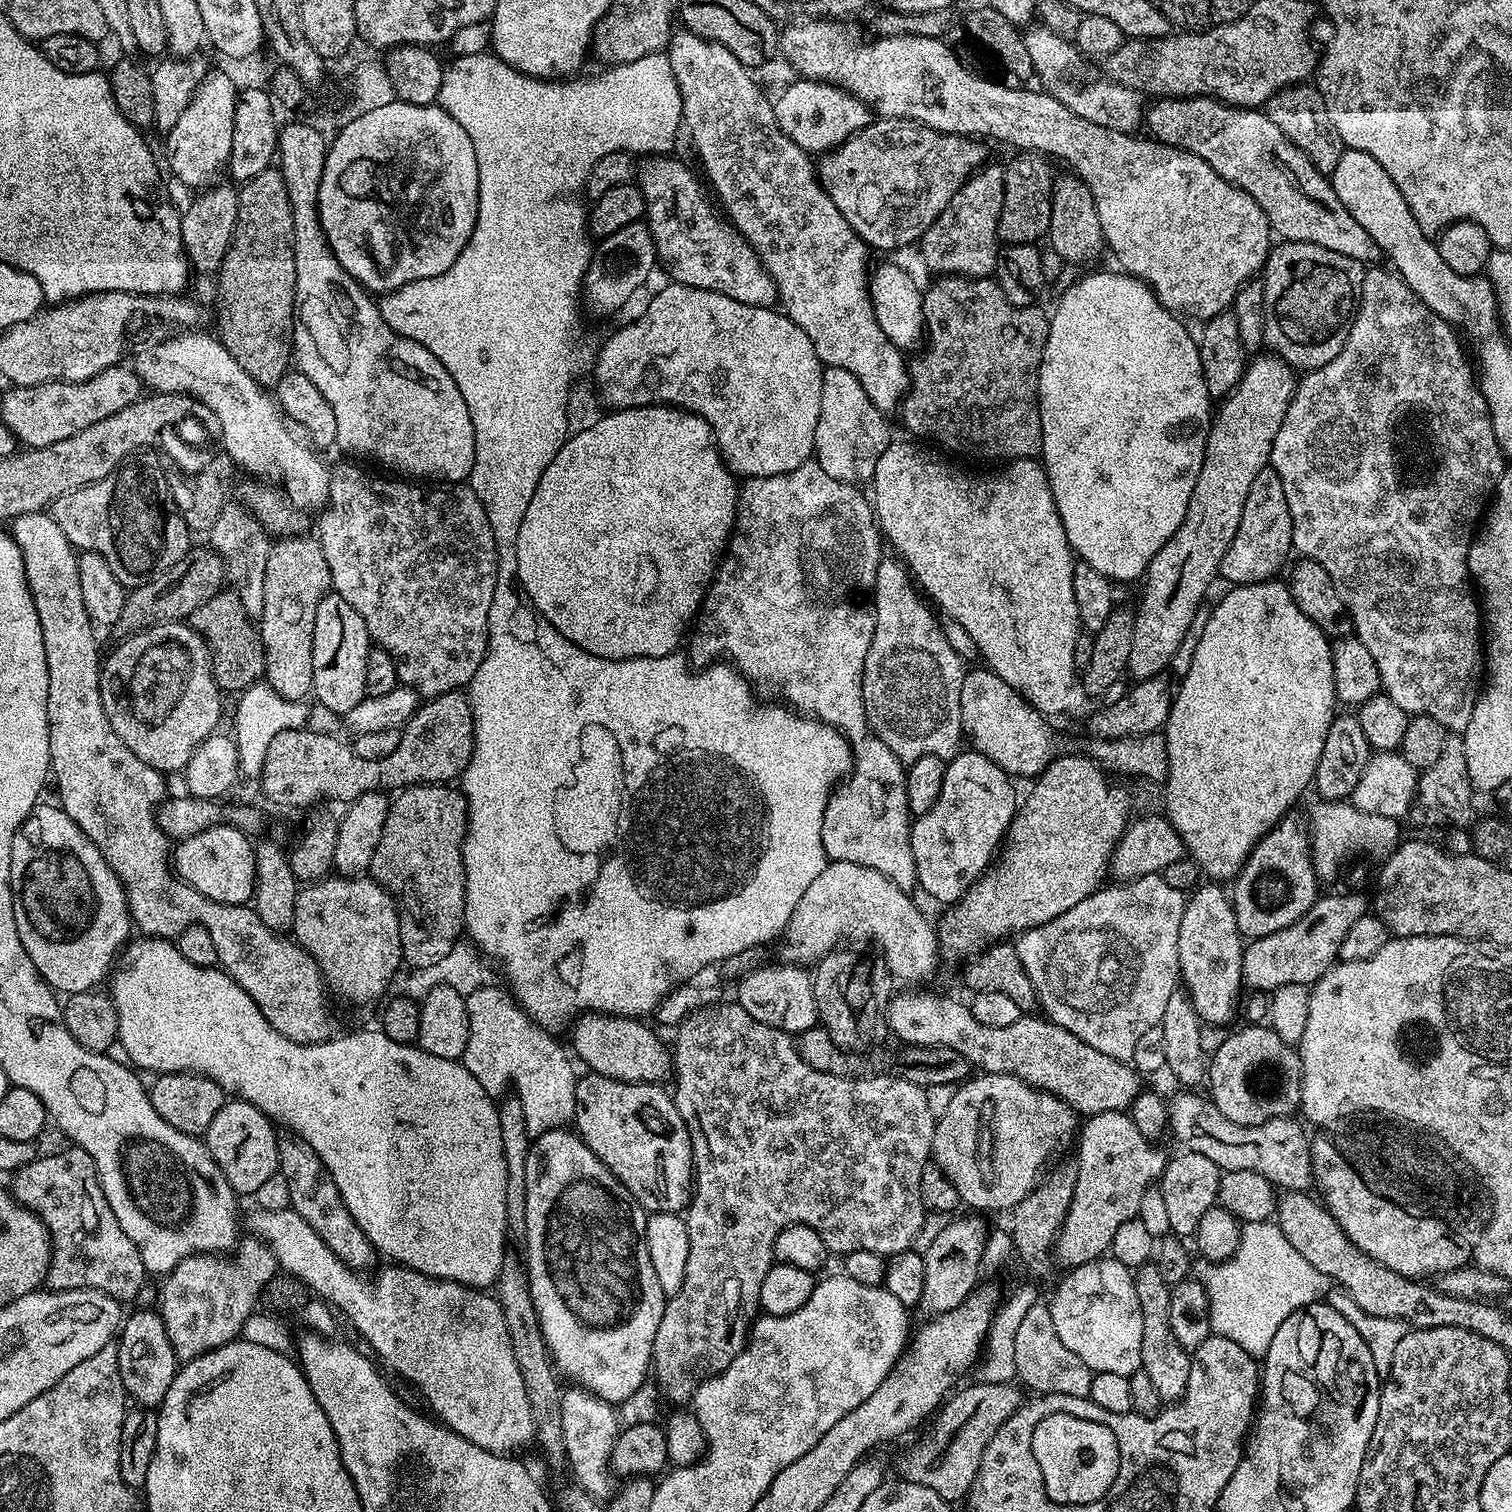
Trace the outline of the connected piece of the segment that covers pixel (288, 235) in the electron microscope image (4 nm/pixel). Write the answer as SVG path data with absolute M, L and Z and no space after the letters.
M273 166L262 170L262 174L258 174L258 178L247 181L239 189L240 197L238 198L238 222L234 226L234 238L232 245L228 247L228 253L224 255L224 261L220 263L216 280L216 296L220 299L220 332L218 338L226 346L226 350L230 350L230 354L234 358L234 362L238 362L238 366L242 366L242 370L246 370L246 374L250 374L250 378L254 378L254 382L258 382L260 387L265 390L275 389L280 383L280 379L290 370L293 363L293 344L295 330L295 258L292 243L294 242L294 219L291 213L290 198L287 197L286 182L283 180L283 174L279 167Z

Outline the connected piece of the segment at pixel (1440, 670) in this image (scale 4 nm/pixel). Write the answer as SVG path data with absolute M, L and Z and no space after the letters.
M1380 266L1369 267L1364 273L1360 311L1352 324L1348 343L1338 358L1299 377L1296 395L1292 397L1286 418L1282 420L1278 438L1274 438L1270 466L1278 478L1282 478L1282 490L1286 490L1286 506L1290 506L1292 519L1292 547L1297 553L1300 552L1301 557L1318 562L1322 570L1330 574L1330 582L1334 582L1334 590L1338 590L1350 614L1356 639L1366 646L1366 650L1370 650L1370 655L1378 665L1381 689L1394 698L1394 702L1398 702L1398 706L1402 706L1409 717L1429 716L1448 729L1449 733L1462 734L1466 726L1470 726L1470 714L1474 714L1482 677L1485 675L1482 608L1474 591L1474 581L1468 574L1468 547L1472 545L1472 537L1489 507L1496 483L1505 470L1506 457L1498 446L1488 403L1480 392L1478 376L1469 357L1468 360L1464 357L1457 329L1438 318L1434 310L1427 308L1418 294L1414 294L1414 290L1410 290L1410 286L1406 286L1406 282L1395 271L1376 267Z

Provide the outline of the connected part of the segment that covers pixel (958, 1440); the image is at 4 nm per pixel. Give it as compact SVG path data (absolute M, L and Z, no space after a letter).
M977 1383L953 1391L935 1413L928 1437L921 1444L914 1445L900 1460L899 1475L903 1479L933 1488L949 1502L963 1501L971 1493L990 1438L998 1434L998 1426L1002 1426L1002 1422L1006 1422L1006 1418L1010 1418L1010 1414L1014 1414L1022 1403L1021 1389L1015 1383Z

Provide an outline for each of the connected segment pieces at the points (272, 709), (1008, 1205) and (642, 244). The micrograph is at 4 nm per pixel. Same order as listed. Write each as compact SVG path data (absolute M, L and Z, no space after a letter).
M257 682L239 695L234 718L234 739L239 751L239 766L243 777L257 779L264 768L266 754L275 736L283 730L305 727L308 721L307 703L286 699L266 682Z
M985 1072L973 1075L959 1085L946 1114L938 1117L931 1159L946 1174L946 1178L954 1182L954 1190L958 1190L961 1205L969 1204L972 1207L969 1209L981 1213L1000 1212L1003 1208L1004 1211L1011 1210L1018 1202L1022 1202L1022 1198L1026 1198L1026 1194L1030 1194L1030 1190L1036 1188L1045 1171L1044 1163L1051 1158L1052 1152L1066 1147L1071 1140L1073 1143L1077 1132L1077 1113L1054 1094L1032 1088L1017 1076Z
M644 220L630 222L622 230L603 237L595 245L588 272L584 276L582 300L600 316L612 316L644 283L652 271L657 271L656 247Z

